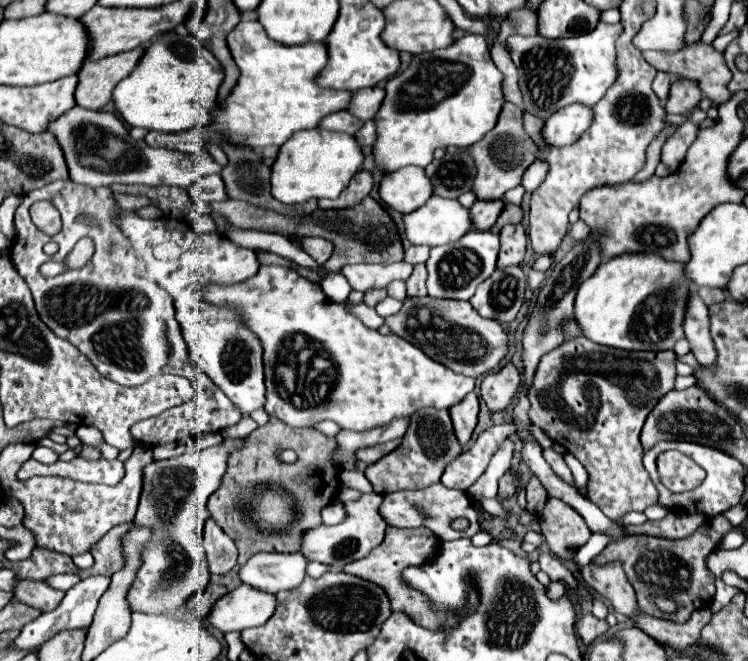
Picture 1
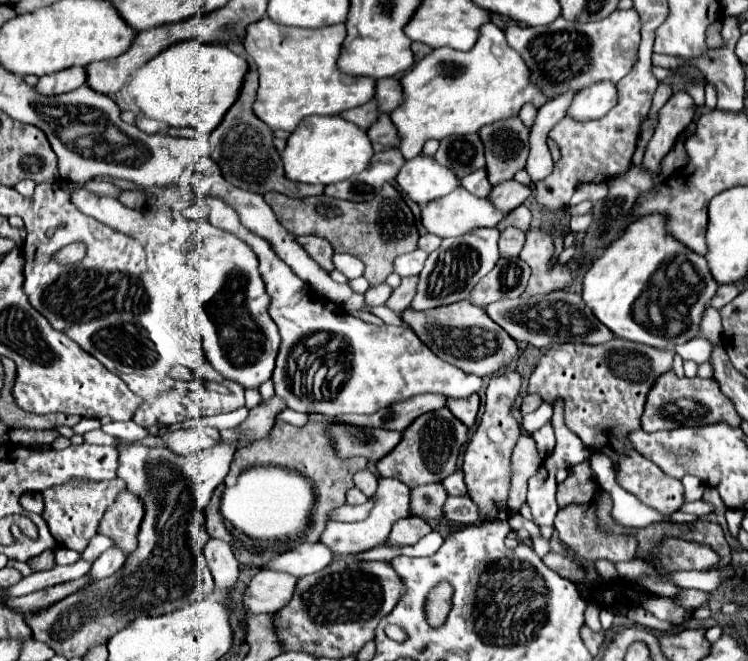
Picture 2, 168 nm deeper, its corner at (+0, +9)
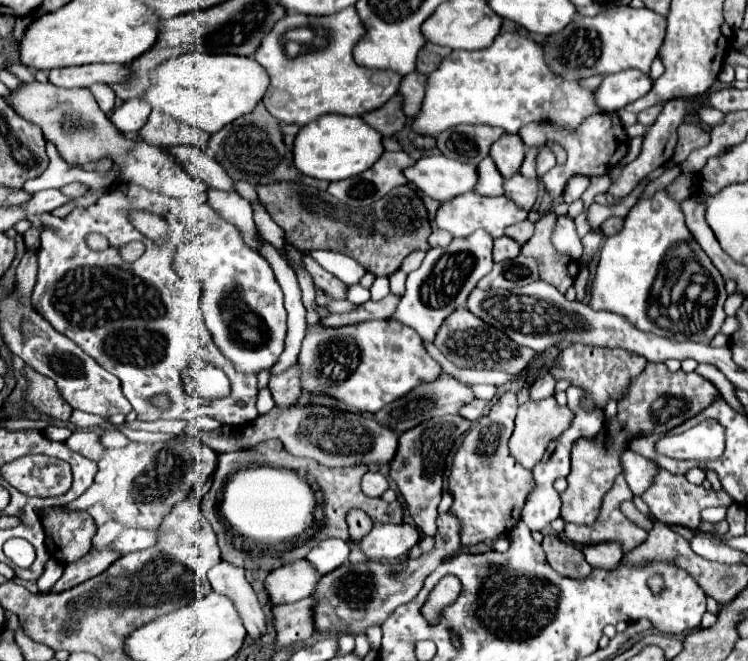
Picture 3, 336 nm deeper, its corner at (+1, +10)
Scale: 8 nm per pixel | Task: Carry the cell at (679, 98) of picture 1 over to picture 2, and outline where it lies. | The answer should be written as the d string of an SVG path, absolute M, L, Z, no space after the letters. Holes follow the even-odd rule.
M683 91L673 93L671 99L661 107L659 125L643 157L643 165L651 173L659 173L661 159L669 153L669 149L673 147L677 137L683 133L683 129L693 121L695 111L691 107L693 107L693 99Z

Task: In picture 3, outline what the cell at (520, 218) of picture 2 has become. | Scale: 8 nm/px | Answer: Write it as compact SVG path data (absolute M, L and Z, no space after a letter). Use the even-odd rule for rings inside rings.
M530 220L514 224L514 226L508 226L508 230L506 230L506 236L516 240L520 246L524 246L532 238L532 234L534 234L534 224Z

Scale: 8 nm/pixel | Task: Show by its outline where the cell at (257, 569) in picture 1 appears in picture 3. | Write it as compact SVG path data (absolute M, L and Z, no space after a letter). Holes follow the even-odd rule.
M328 538L328 540L322 540L316 548L312 548L312 552L308 554L308 560L318 568L320 574L328 574L344 566L344 562L348 562L348 554L350 554L348 540Z

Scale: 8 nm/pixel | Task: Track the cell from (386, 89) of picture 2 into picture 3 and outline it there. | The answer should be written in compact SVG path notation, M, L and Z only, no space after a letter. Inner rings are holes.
M412 72L412 74L404 76L400 94L404 96L404 112L410 120L416 118L416 114L420 112L420 106L424 100L424 90L426 90L426 74Z

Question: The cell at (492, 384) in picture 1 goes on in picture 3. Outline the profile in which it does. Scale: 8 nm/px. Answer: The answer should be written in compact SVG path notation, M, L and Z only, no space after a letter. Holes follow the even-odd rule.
M502 394L490 414L482 420L482 428L472 428L454 454L448 476L448 492L454 500L450 512L460 520L462 546L476 546L484 540L494 540L508 534L520 520L524 502L532 492L532 472L518 464L508 450L516 408L516 394Z

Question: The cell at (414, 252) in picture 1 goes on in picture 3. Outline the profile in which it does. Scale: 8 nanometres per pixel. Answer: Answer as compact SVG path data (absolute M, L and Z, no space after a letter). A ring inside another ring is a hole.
M434 228L434 232L430 234L430 246L448 246L452 242L452 234L448 234L446 230Z

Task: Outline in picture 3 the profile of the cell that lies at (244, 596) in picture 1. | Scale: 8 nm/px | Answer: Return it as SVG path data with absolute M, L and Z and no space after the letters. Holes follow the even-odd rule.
M296 560L276 568L266 578L266 592L274 604L288 604L308 598L322 574L308 562Z

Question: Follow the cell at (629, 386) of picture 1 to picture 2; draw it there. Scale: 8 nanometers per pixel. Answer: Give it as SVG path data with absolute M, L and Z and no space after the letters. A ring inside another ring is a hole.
M611 339L603 345L559 343L543 353L527 387L529 393L539 395L549 405L561 399L565 425L587 449L611 459L617 483L625 491L663 515L669 515L683 505L683 485L679 479L667 477L655 463L645 459L633 443L629 443L629 433L641 429L641 415L649 389L657 377L673 369L673 357L673 351L623 339Z

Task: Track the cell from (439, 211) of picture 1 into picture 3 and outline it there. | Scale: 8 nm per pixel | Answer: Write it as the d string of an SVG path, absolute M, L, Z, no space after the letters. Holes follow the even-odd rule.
M466 192L466 194L460 194L448 202L444 202L438 212L436 212L436 226L442 228L442 230L448 230L452 236L468 236L472 232L476 232L478 228L486 230L492 238L500 238L504 236L504 228L516 224L516 222L524 222L528 218L528 212L518 208L510 198L506 196L496 196L496 198L490 198L490 196L482 196L478 192Z

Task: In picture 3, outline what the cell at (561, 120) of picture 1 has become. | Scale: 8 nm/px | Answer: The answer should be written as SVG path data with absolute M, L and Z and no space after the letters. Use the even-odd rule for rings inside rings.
M624 70L618 74L608 74L602 84L596 88L596 102L606 112L614 112L644 94L652 88L652 78L640 70Z

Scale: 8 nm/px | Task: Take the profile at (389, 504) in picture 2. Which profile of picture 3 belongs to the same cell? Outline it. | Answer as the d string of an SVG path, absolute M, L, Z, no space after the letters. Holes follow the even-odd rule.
M374 524L360 548L372 560L396 560L420 540L420 532L410 524Z

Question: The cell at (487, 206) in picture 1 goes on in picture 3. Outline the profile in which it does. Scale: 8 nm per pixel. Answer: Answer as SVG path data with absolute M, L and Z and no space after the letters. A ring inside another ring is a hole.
M518 172L504 182L504 190L506 190L506 196L510 200L514 200L520 208L530 210L536 202L536 196L538 196L538 180L536 178L534 180L522 178L522 174Z

